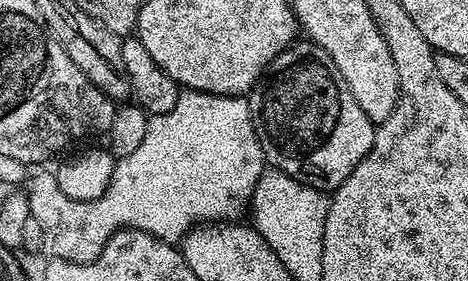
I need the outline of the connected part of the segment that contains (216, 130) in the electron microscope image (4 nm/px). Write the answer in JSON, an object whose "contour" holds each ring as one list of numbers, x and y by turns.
{"contour":[[196,89,180,92,179,98,177,99,177,107,173,107,173,111,165,111,165,115,157,115,148,120,145,140,141,143,141,147,137,147,137,151,133,151,133,155,120,157,116,160,115,170,111,173,111,182,107,185,107,190,100,197,92,201,71,199,69,195,65,195,65,191,61,191,59,178,54,172,41,174,35,182,33,182,34,180,30,182,30,185,32,185,31,191,29,190,29,200,32,210,37,211,37,216,41,221,41,227,44,228,44,235,59,233,59,241,63,241,63,253,67,253,67,261,84,265,90,261,96,261,101,255,103,248,107,246,107,240,121,229,140,229,146,233,153,234,154,237,162,241,179,243,196,227,202,226,199,225,202,221,211,221,207,223,234,222,238,218,235,216,242,209,244,212,250,206,253,191,257,187,261,175,265,172,265,158,263,156,263,148,259,142,259,131,255,128,253,109,250,104,247,106,247,100,248,98,243,95,226,97,225,95,217,95,216,93,202,93]]}

